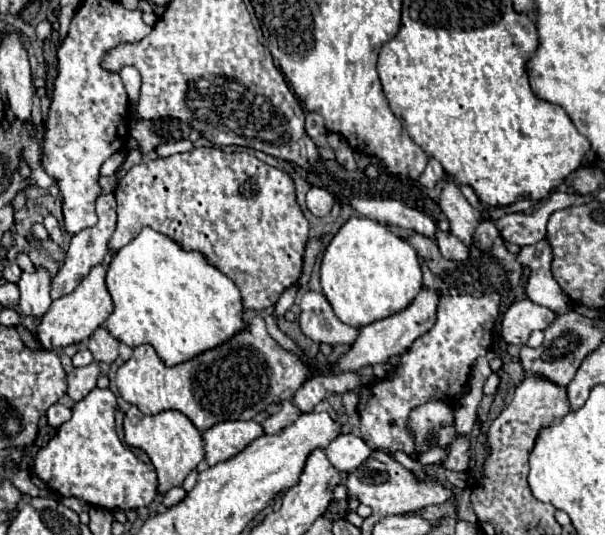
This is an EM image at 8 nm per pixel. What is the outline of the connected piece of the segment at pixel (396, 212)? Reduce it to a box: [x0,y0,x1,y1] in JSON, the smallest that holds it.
[348,197,436,239]

